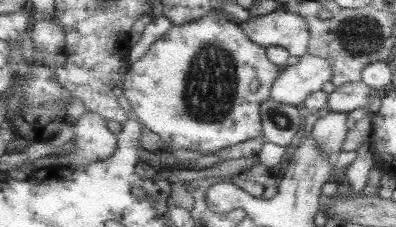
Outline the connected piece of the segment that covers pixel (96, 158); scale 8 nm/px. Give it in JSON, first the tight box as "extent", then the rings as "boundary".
{"extent":[52,111,120,167],"boundary":[[[86,111],[78,117],[74,125],[74,155],[52,159],[52,163],[64,163],[70,167],[80,165],[100,165],[102,161],[110,159],[120,145],[120,135],[114,135],[108,129],[108,119],[94,111]]]}

